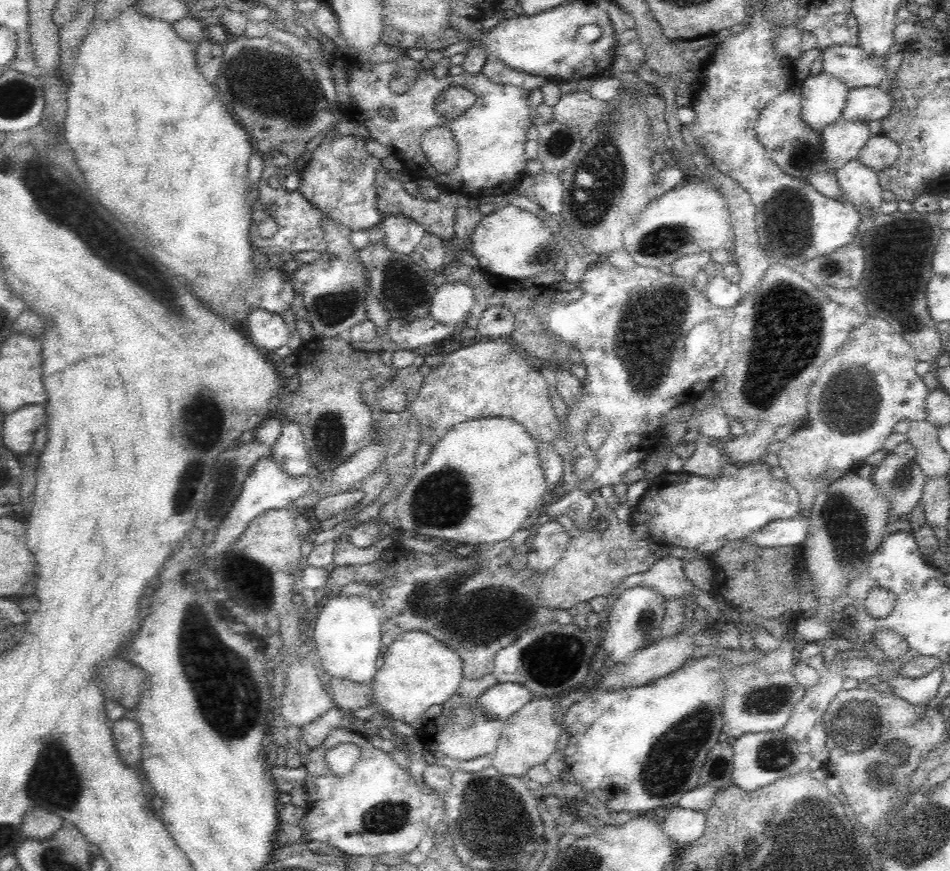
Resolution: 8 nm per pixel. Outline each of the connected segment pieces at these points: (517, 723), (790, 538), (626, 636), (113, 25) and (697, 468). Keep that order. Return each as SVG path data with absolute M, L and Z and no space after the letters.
M536 697L526 702L507 721L502 721L504 726L492 760L499 774L525 779L532 766L545 764L549 755L562 745L564 737L562 727L554 721L556 703L556 700L550 698Z
M799 515L798 518L768 522L766 527L747 536L746 541L755 544L757 548L791 545L801 547L808 528L809 518Z
M638 584L634 588L627 587L618 591L616 600L609 607L608 624L602 642L609 663L624 662L630 654L642 647L646 636L662 623L666 601L651 585Z
M130 6L130 8L126 8L122 14L118 16L118 18L112 20L112 22L94 22L92 24L92 28L88 30L88 34L86 34L86 38L84 38L84 42L80 45L78 49L78 54L74 57L74 74L72 74L72 82L70 83L70 88L67 92L67 111L66 118L63 122L63 138L65 142L68 144L69 150L72 150L72 154L76 159L76 164L78 168L82 170L82 174L84 174L84 180L90 184L90 190L92 190L92 194L102 202L102 206L104 208L108 208L128 230L130 230L130 234L134 236L134 239L138 238L143 241L145 246L150 250L151 254L156 257L156 260L159 260L166 268L170 269L170 272L178 275L184 281L187 289L190 293L194 294L196 298L200 299L204 304L208 306L208 308L212 309L212 312L220 315L230 316L230 321L232 322L232 318L236 318L234 320L234 324L236 326L243 327L247 320L248 313L253 308L259 308L267 310L271 313L282 314L287 309L290 309L292 304L292 296L294 296L295 290L293 289L293 282L291 281L289 275L286 276L287 272L282 272L282 270L278 270L278 268L260 268L260 264L262 262L266 262L266 260L258 260L256 256L254 256L253 245L251 242L251 234L249 228L253 222L253 203L248 199L248 191L251 188L250 181L248 180L248 160L250 160L250 156L253 153L253 145L250 142L250 138L248 134L246 134L246 130L242 130L236 122L234 122L234 118L226 112L226 108L224 108L224 104L216 98L216 90L214 90L214 85L210 84L206 78L198 71L196 57L194 57L195 46L194 44L183 40L178 37L178 34L174 31L174 28L170 23L160 21L157 19L152 19L146 17L144 14L141 14L137 7Z
M695 435L697 445L688 461L683 465L684 471L690 474L702 475L706 478L720 478L719 474L728 464L728 458L723 453L722 445L710 443L710 437Z

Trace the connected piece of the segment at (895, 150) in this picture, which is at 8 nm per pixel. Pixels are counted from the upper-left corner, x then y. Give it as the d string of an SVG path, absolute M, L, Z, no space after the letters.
M872 135L860 150L858 160L878 172L892 165L898 159L899 147L888 135Z

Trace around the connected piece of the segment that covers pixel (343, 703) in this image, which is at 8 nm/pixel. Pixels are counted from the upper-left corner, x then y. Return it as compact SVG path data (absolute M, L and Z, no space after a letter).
M331 677L330 684L332 692L329 695L333 698L333 703L347 715L358 708L374 705L373 692L368 683Z

